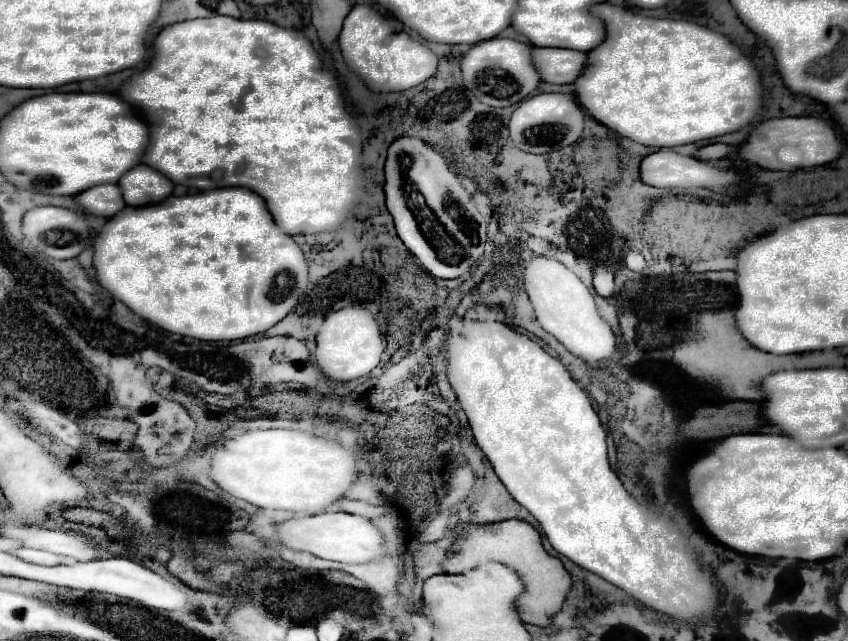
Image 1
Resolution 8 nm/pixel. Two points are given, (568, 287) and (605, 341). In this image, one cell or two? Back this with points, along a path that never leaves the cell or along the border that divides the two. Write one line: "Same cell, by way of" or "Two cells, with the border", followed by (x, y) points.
Same cell, by way of (575, 317)

